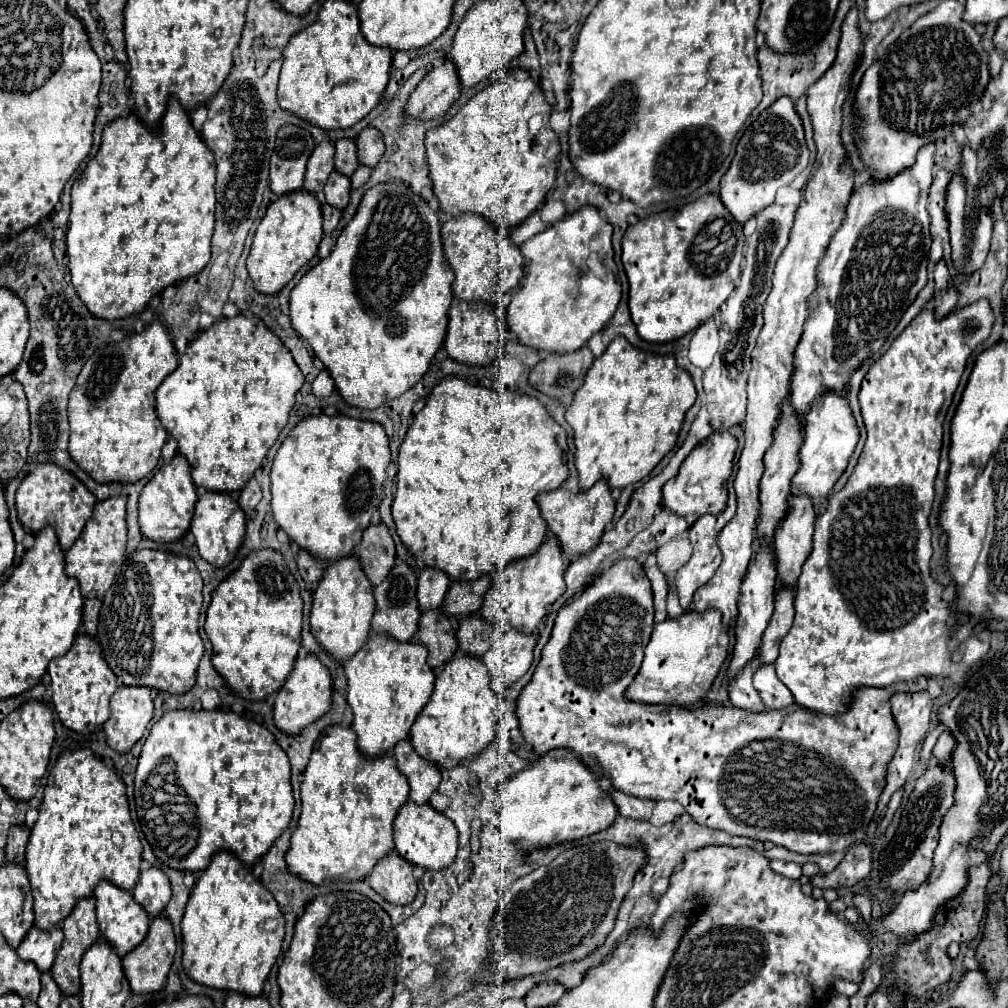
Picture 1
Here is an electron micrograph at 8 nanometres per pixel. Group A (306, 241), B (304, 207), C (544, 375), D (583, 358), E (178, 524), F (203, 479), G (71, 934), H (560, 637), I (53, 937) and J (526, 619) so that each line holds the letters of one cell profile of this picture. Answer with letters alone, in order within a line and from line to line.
A B
C D
E
F
G
H
I
J

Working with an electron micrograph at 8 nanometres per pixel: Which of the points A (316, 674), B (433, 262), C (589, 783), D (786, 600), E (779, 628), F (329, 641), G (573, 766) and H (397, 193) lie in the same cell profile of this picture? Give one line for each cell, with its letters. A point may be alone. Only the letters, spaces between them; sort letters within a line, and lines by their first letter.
A
B H
C G
D E
F

